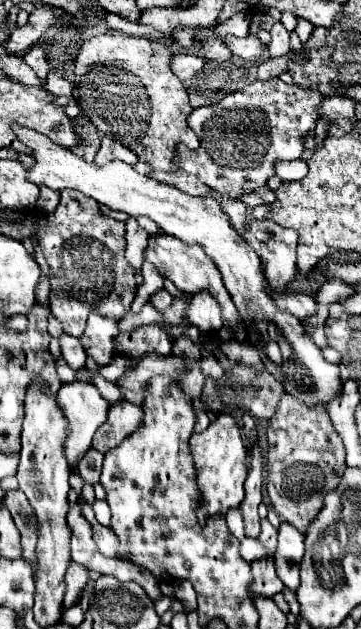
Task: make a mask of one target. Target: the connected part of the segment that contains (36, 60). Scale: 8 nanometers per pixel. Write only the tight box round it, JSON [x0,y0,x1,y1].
[22,45,48,81]

